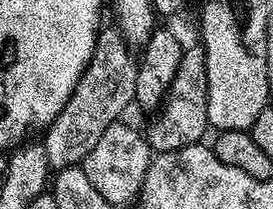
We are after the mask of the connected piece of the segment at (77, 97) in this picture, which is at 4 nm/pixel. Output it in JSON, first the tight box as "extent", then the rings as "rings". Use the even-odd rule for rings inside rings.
{"extent":[42,26,138,172],"rings":[[[105,26],[96,37],[96,48],[74,89],[70,93],[70,101],[62,105],[62,113],[49,125],[47,131],[43,132],[42,145],[46,149],[46,161],[53,172],[61,171],[67,167],[79,167],[83,164],[84,158],[98,145],[102,133],[110,129],[110,125],[121,118],[120,115],[129,106],[133,106],[136,98],[136,65],[138,59],[133,48],[124,40],[124,34],[115,26]]]}

